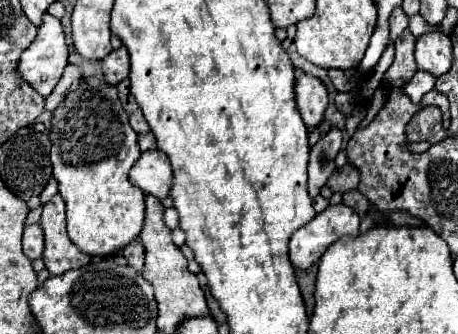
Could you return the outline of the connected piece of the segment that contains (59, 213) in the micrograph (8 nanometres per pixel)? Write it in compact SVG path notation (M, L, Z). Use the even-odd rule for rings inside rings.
M55 195L49 203L43 205L41 227L45 231L45 249L43 261L49 273L61 275L69 269L83 267L91 261L91 255L83 255L67 237L65 231L65 203Z

